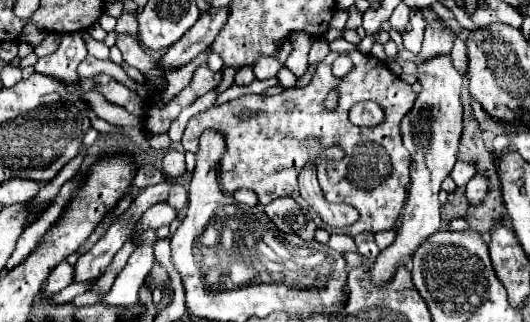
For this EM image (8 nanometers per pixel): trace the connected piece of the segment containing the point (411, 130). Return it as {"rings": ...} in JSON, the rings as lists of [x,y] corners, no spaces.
{"rings":[[[436,56],[436,60],[428,60],[424,68],[418,68],[418,80],[424,86],[424,90],[418,94],[416,104],[412,112],[402,120],[402,136],[404,146],[412,154],[412,166],[410,166],[410,190],[408,200],[402,210],[402,224],[396,230],[396,240],[392,246],[382,250],[374,264],[368,266],[368,276],[372,284],[386,286],[394,280],[396,268],[402,266],[416,248],[434,232],[440,230],[442,218],[440,218],[440,202],[438,202],[438,190],[442,180],[452,172],[456,158],[458,158],[458,142],[462,134],[462,84],[464,78],[452,68],[450,56]]]}

